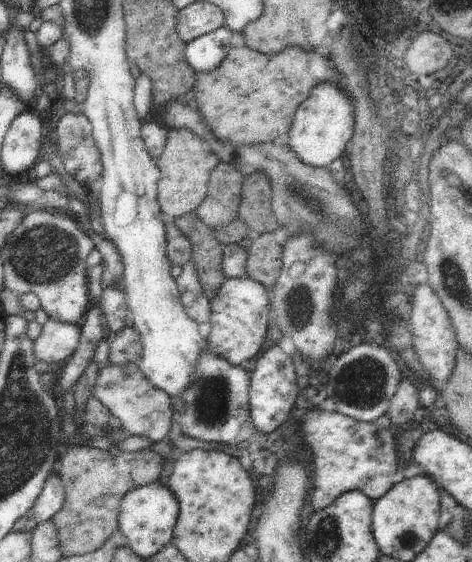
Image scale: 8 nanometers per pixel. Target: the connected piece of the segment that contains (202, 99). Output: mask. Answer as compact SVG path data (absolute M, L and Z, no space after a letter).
M244 45L232 47L214 70L197 73L193 86L193 104L201 112L203 121L209 126L211 133L225 145L273 143L276 138L289 132L296 109L309 97L314 86L322 81L332 81L343 92L348 92L343 79L325 52L304 50L292 45L277 55L269 55Z

